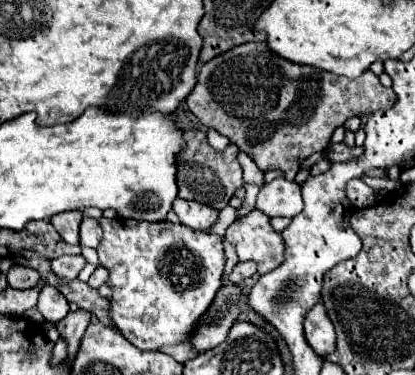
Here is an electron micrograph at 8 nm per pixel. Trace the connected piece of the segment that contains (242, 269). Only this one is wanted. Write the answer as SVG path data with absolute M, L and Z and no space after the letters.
M245 261L245 263L237 263L235 265L235 269L233 269L233 273L229 275L229 279L233 281L233 283L241 283L241 281L245 281L247 277L251 277L251 275L255 275L257 273L257 267L251 263L251 261Z

